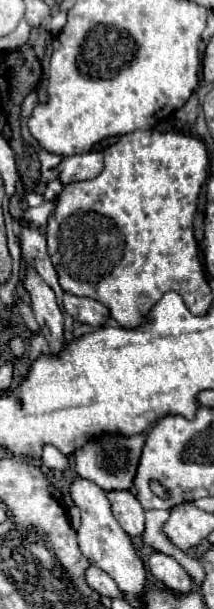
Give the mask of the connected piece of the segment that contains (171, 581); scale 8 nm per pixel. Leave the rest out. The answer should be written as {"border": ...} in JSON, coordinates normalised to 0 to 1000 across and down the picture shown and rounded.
{"border":[[[715,908],[696,915],[696,934],[734,951],[752,951],[818,974],[883,974],[902,951],[808,915],[762,908]]]}

